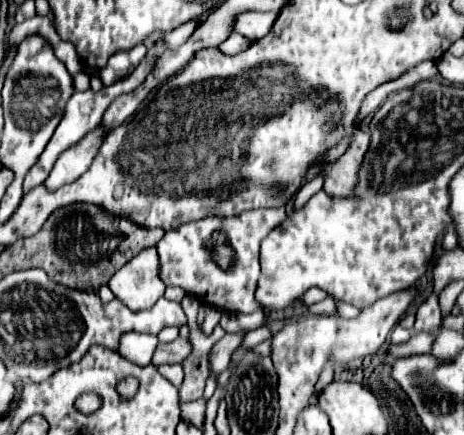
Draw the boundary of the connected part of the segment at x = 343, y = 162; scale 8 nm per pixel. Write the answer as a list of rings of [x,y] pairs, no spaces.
[[[357,132],[357,136],[353,136],[355,140],[351,142],[351,148],[335,162],[325,166],[325,186],[323,190],[333,196],[333,198],[343,198],[343,196],[351,196],[355,186],[357,186],[357,172],[361,168],[361,160],[370,146],[370,134],[361,134]]]

